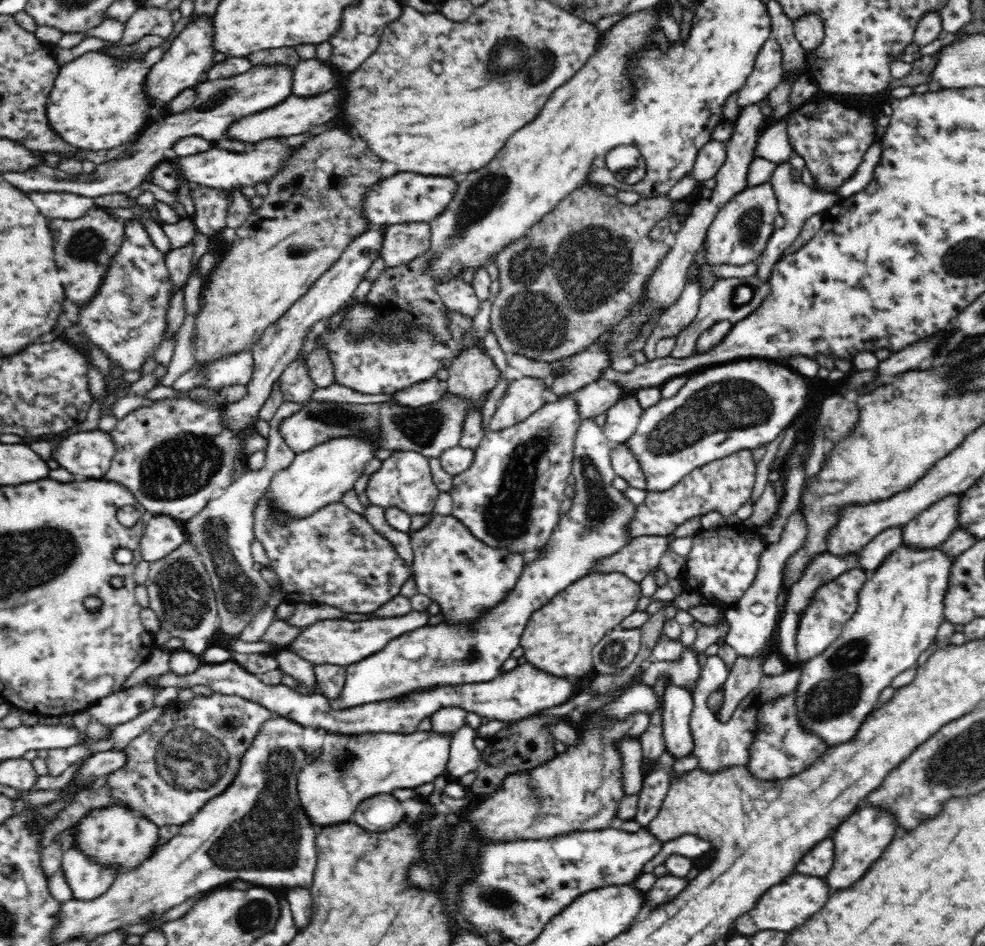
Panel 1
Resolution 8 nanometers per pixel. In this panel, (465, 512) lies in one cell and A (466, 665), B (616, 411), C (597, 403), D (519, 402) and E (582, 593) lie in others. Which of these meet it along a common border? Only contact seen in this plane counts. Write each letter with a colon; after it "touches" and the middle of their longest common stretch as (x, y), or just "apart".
A: touches (573, 448)
B: apart
C: touches (575, 406)
D: touches (519, 421)
E: apart

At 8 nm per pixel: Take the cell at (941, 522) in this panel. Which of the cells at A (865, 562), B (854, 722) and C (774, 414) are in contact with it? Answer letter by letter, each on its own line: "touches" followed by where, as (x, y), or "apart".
A: touches (902, 534)
B: touches (921, 547)
C: apart

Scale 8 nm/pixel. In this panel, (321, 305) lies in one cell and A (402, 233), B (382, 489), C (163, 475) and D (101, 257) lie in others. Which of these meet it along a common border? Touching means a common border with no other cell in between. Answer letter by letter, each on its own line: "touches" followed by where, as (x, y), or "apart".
A: touches (382, 244)
B: apart
C: touches (237, 441)
D: apart

